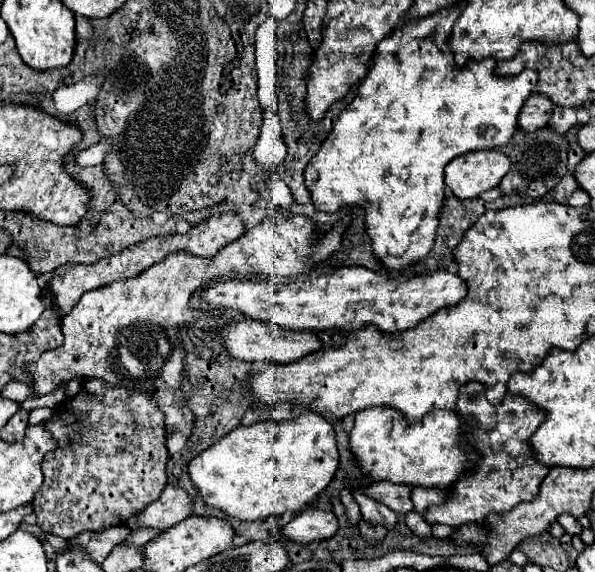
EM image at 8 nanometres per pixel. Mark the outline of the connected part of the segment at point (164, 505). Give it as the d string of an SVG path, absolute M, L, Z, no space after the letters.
M166 485L160 499L150 503L140 515L140 527L156 527L166 531L186 519L192 513L192 499L186 489L178 485Z

